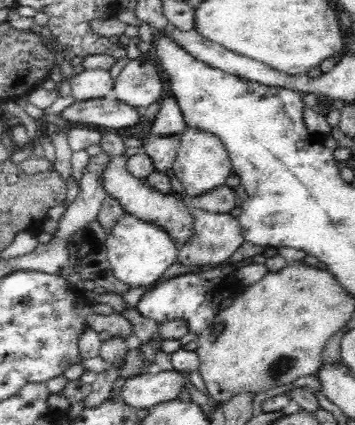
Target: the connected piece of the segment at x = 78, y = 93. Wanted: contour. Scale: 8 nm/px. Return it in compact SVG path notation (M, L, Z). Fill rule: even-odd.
M85 69L71 77L70 85L71 95L80 102L113 96L114 81L108 70Z

